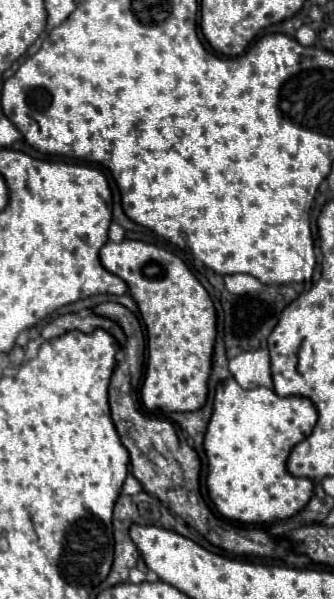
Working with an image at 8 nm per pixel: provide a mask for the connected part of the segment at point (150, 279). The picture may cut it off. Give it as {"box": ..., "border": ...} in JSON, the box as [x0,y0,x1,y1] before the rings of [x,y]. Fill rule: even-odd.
{"box":[101,241,217,411],"border":[[[123,241],[101,247],[101,263],[129,285],[145,324],[149,361],[140,389],[140,399],[147,411],[197,411],[207,401],[207,381],[213,365],[213,347],[217,337],[215,305],[191,273],[191,269],[171,251],[143,243]]]}

